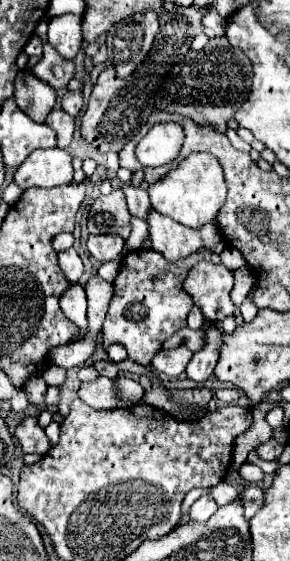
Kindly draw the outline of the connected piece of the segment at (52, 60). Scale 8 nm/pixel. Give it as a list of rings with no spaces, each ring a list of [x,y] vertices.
[[[42,18],[36,26],[36,36],[42,40],[44,44],[44,56],[40,58],[40,62],[36,66],[27,70],[30,74],[34,74],[36,78],[44,80],[46,84],[50,84],[52,88],[60,90],[66,88],[66,84],[70,82],[70,78],[74,78],[74,64],[64,60],[46,40],[46,22],[48,18]]]

